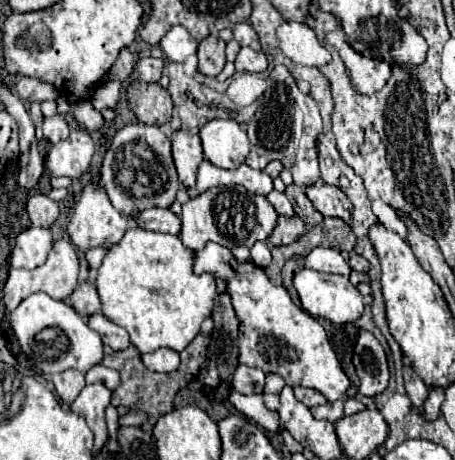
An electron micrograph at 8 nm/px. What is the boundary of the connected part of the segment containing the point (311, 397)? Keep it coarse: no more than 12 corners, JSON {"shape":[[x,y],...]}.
{"shape":[[295,386],[297,396],[305,406],[315,408],[327,402],[313,388]]}

